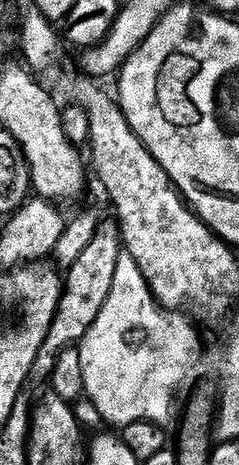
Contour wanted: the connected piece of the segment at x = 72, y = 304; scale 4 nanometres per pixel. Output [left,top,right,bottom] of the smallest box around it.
[31,222,125,387]

